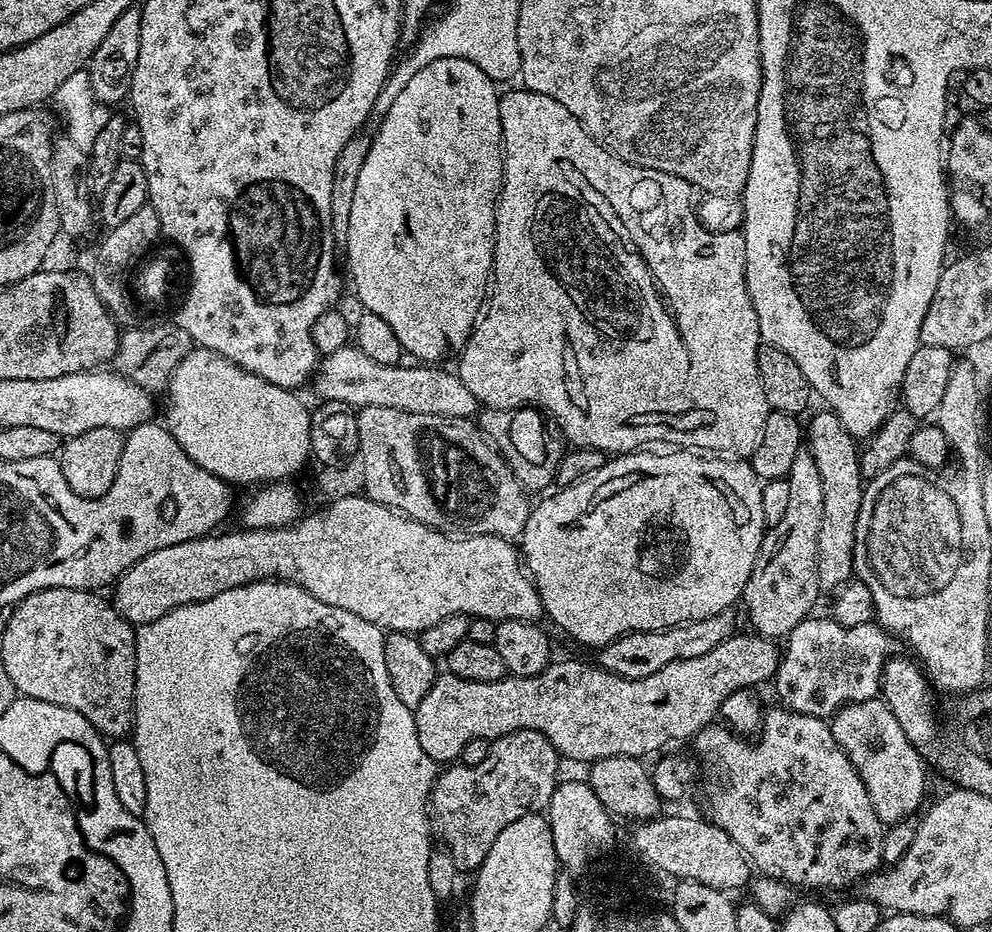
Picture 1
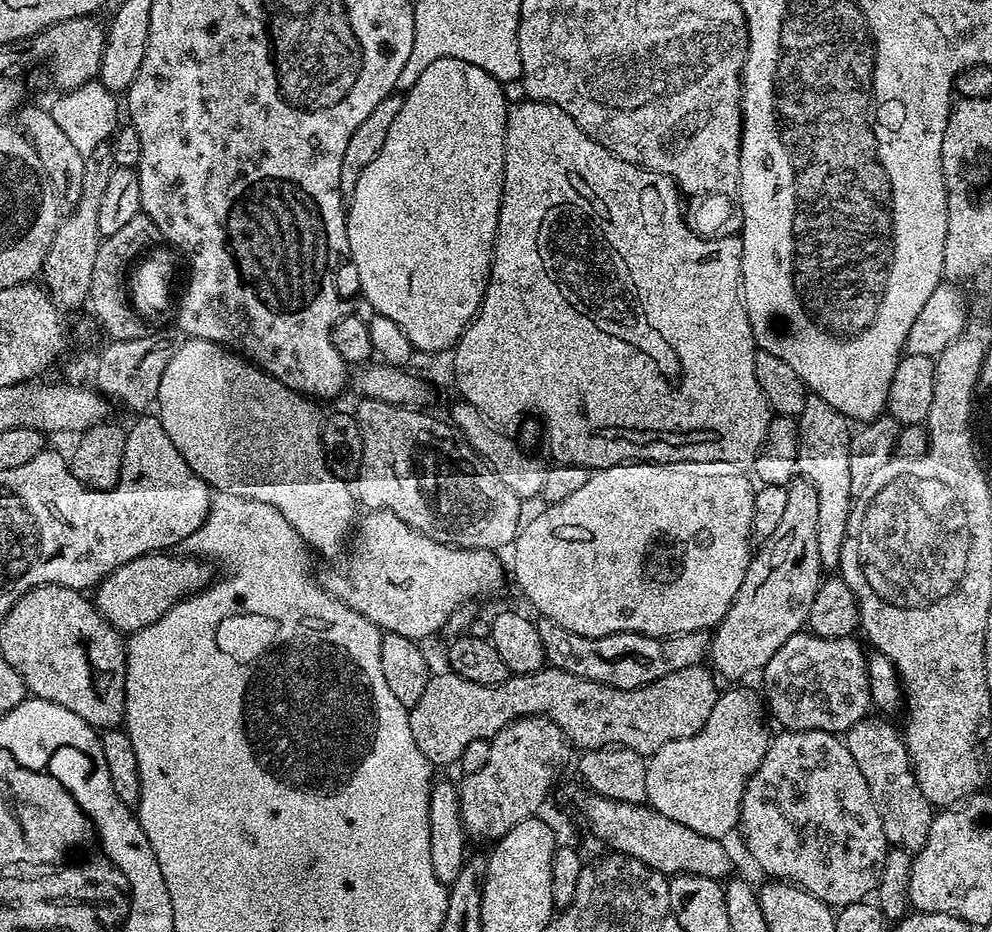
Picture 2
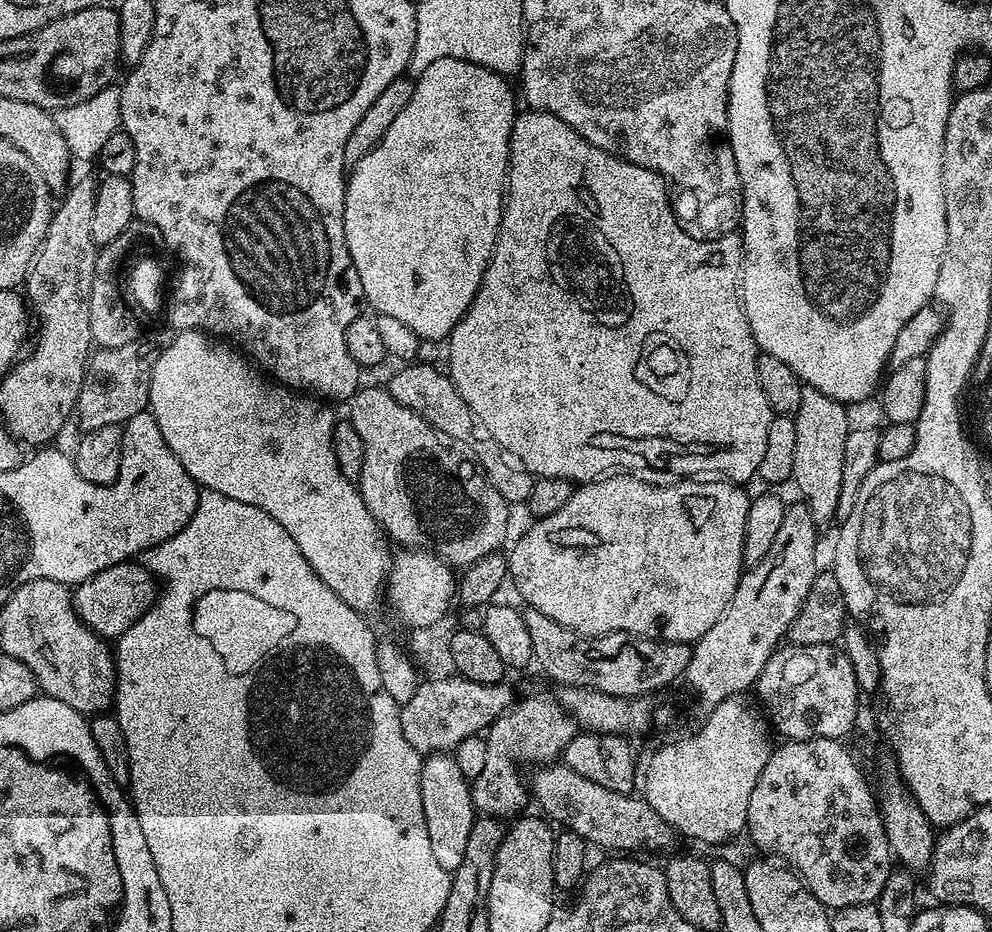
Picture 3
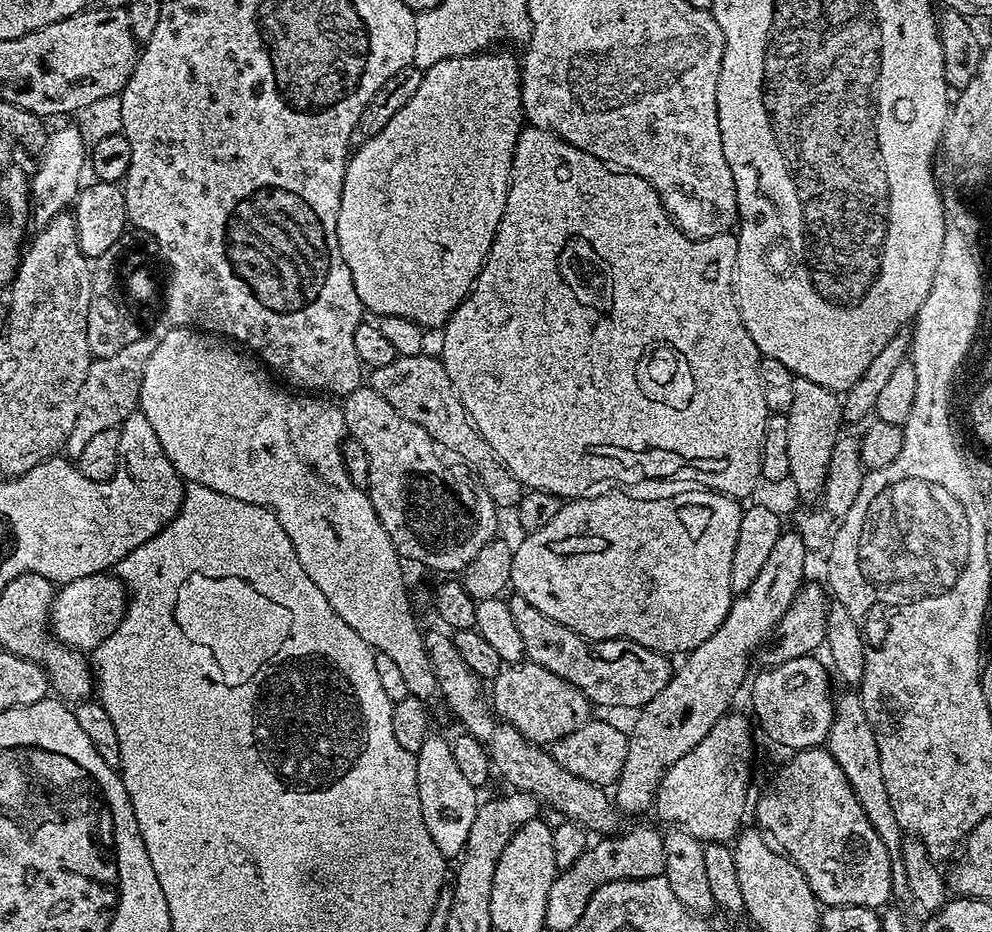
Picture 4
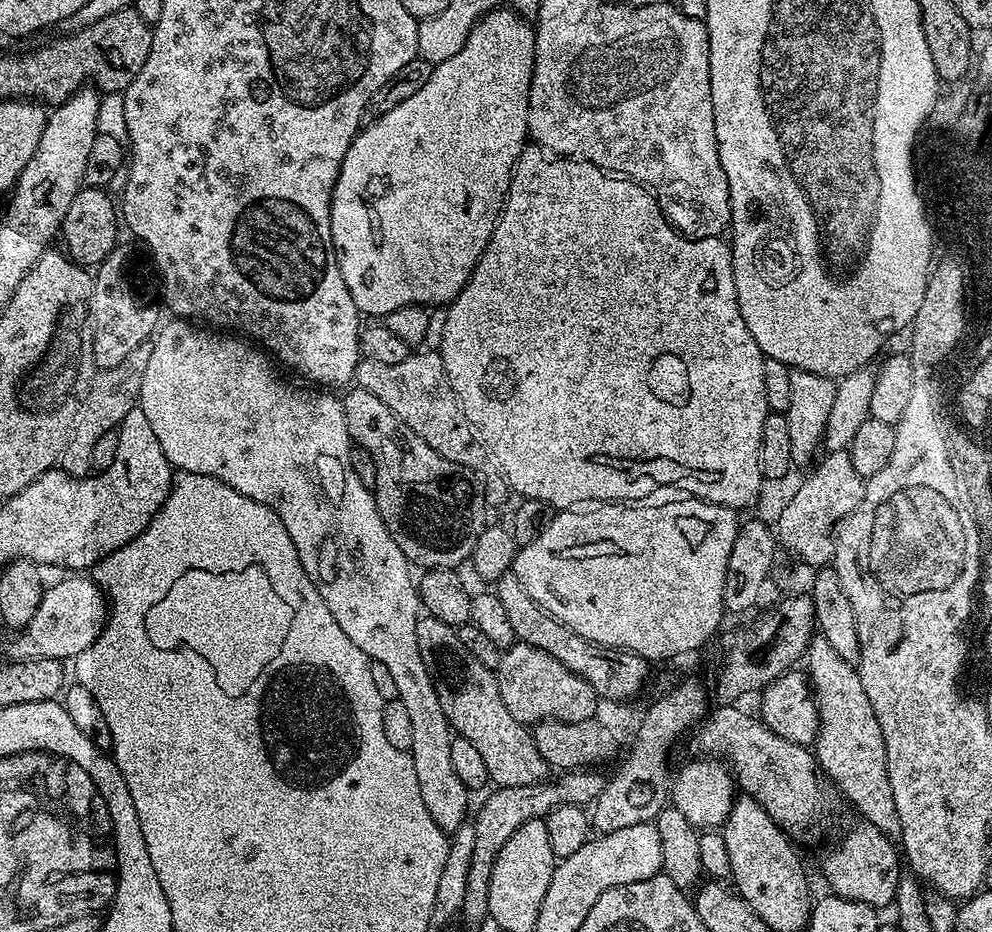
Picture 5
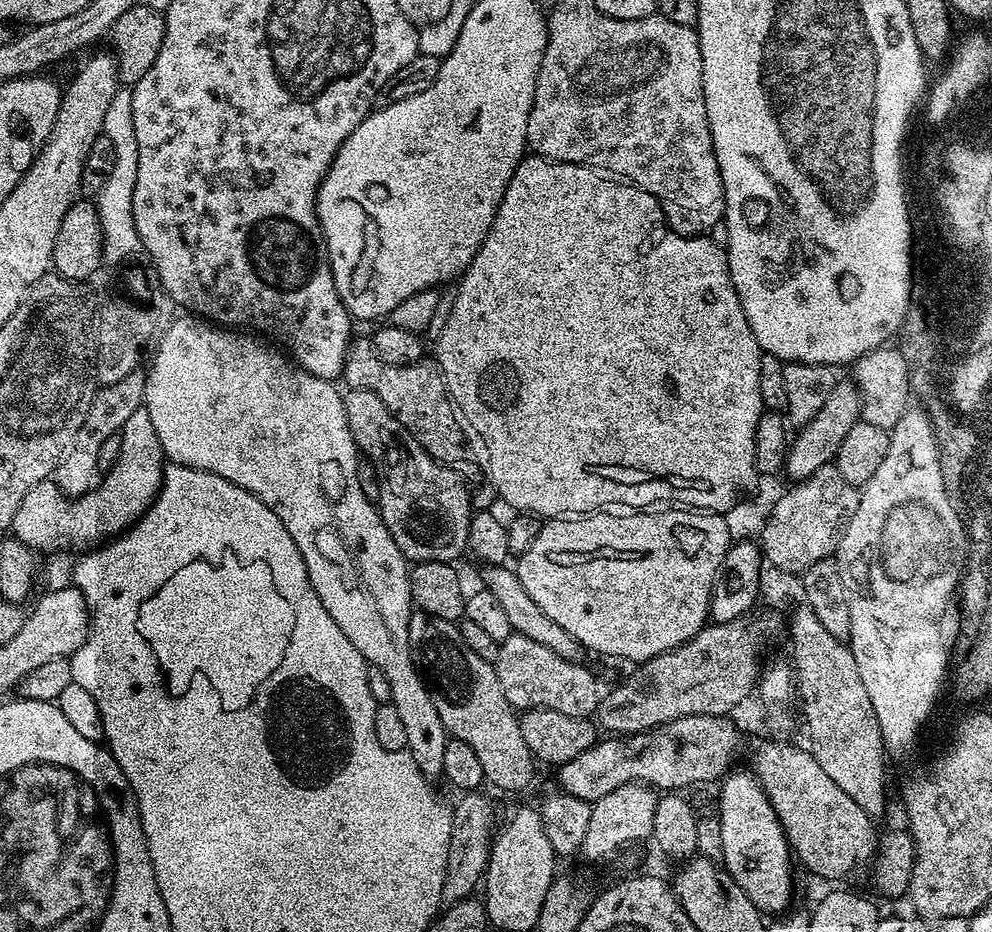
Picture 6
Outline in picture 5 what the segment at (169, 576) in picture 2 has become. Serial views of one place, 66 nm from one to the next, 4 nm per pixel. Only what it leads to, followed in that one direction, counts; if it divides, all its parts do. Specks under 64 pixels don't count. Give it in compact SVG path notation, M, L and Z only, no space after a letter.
M68 574L65 580L45 587L44 597L35 611L31 623L12 644L12 660L37 660L50 658L61 662L81 656L100 636L100 631L108 621L110 607L103 590L88 574Z

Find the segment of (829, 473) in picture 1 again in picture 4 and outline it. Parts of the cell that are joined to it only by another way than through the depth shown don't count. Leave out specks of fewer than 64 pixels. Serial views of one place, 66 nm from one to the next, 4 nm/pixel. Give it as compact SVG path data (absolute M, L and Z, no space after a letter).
M796 376L794 402L790 402L790 410L786 415L790 457L788 480L796 487L796 492L802 499L815 501L823 493L828 482L834 446L842 435L841 397L826 386L818 386L818 382L810 382L810 378Z

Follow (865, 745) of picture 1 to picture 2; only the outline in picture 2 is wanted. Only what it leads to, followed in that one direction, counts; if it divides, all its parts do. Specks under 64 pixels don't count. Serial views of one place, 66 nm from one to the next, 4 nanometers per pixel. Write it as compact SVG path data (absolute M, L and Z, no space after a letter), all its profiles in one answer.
M872 719L859 720L853 728L848 729L846 743L854 762L858 762L858 770L862 770L862 778L866 778L866 786L870 786L870 798L874 798L874 806L878 806L882 834L886 834L889 845L915 854L926 842L934 808L918 786L901 729L884 720Z

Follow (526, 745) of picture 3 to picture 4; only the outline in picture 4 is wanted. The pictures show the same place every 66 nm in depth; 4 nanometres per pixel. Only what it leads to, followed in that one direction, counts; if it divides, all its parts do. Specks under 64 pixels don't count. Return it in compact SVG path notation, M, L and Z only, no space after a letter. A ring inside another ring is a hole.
M527 658L519 664L505 664L490 684L490 704L501 712L503 723L514 726L532 744L551 746L556 741L574 734L578 726L588 723L594 716L594 705L588 695L558 678L546 666ZM492 688L492 692L491 692Z

